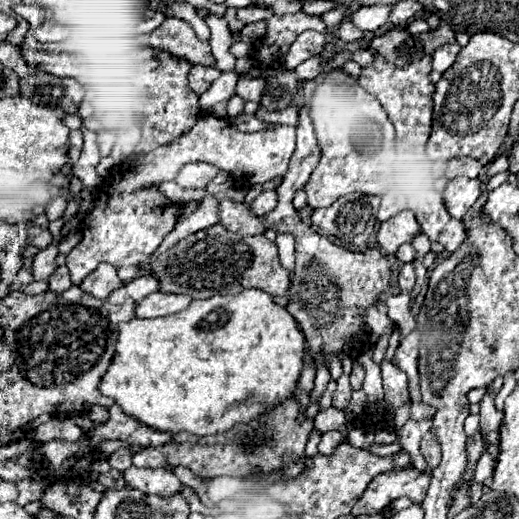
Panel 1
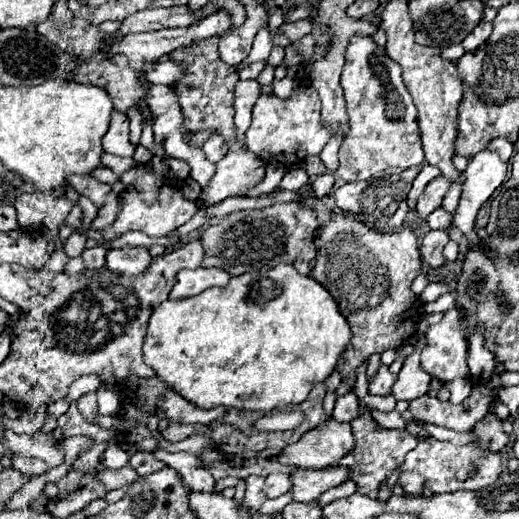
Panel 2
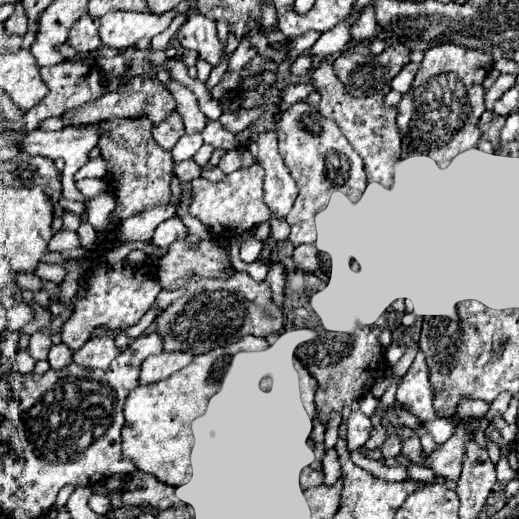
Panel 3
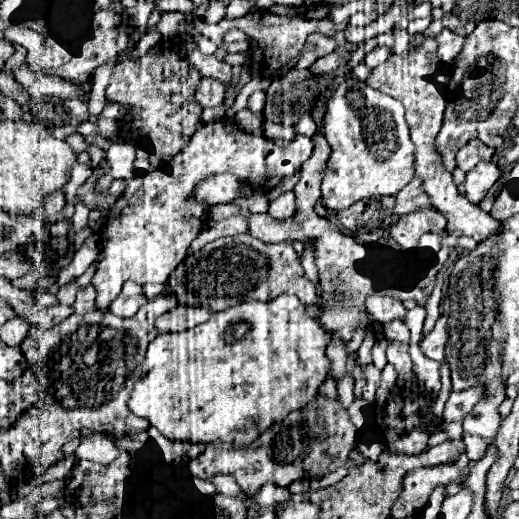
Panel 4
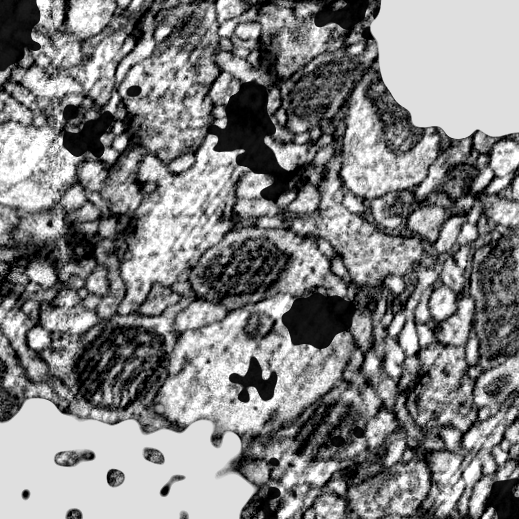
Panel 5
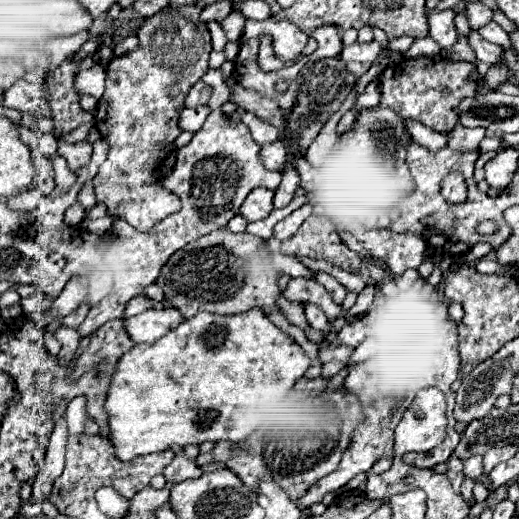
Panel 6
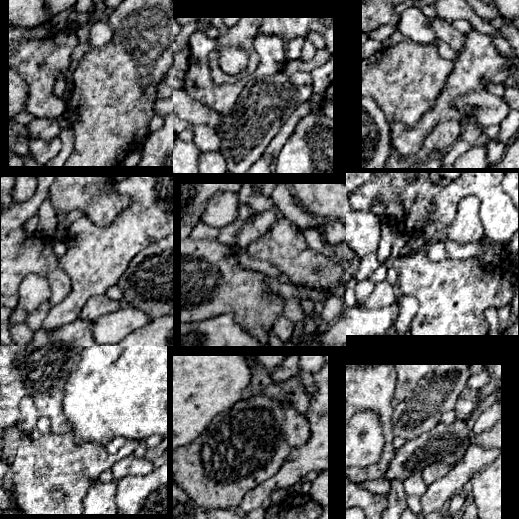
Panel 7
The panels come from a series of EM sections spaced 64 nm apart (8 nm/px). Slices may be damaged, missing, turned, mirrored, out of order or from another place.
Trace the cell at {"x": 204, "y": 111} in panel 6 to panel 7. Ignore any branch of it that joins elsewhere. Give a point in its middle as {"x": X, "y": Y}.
{"x": 164, "y": 107}

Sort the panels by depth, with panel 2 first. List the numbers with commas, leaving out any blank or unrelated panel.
2, 3, 1, 4, 5, 7, 6

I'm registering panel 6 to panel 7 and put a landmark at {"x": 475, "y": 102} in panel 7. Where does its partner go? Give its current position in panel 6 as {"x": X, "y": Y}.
{"x": 501, "y": 109}

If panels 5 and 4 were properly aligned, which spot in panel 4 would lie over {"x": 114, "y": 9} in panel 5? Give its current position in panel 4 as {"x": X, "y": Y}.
{"x": 101, "y": 9}

